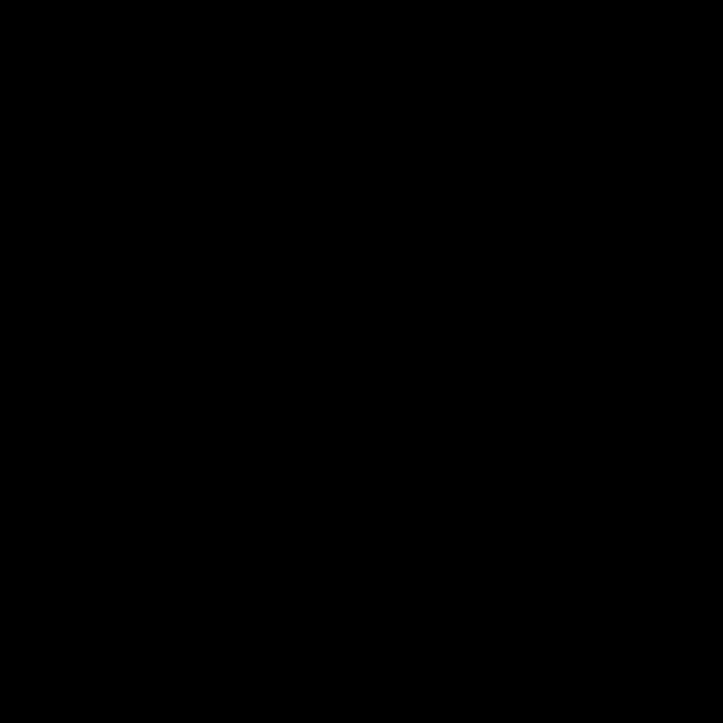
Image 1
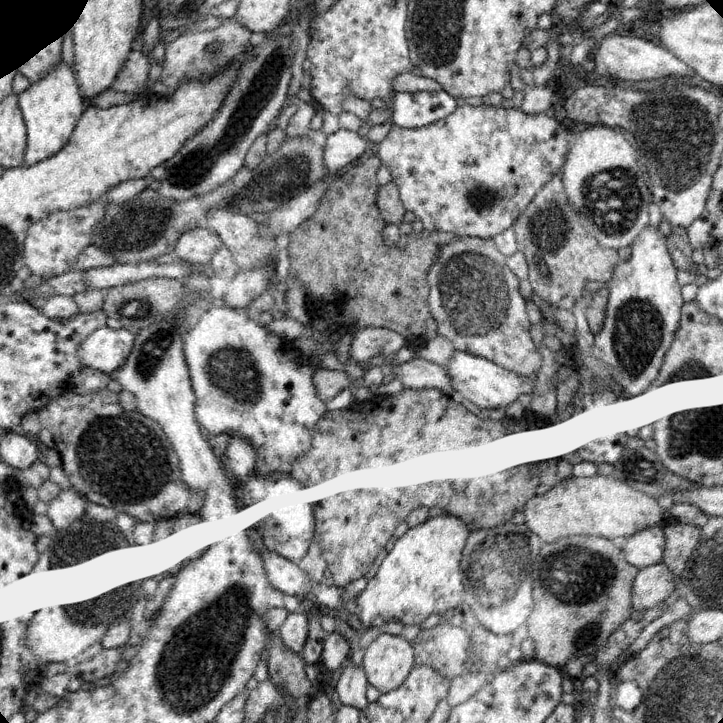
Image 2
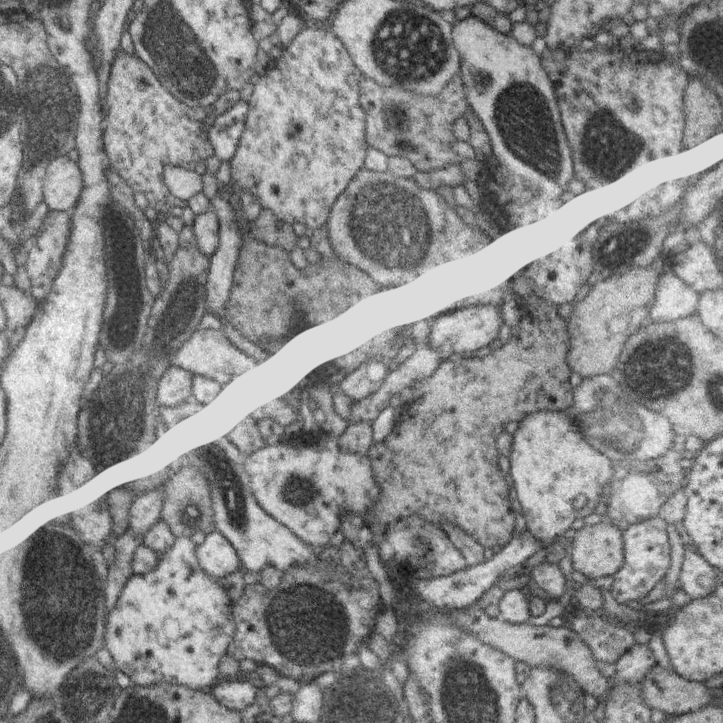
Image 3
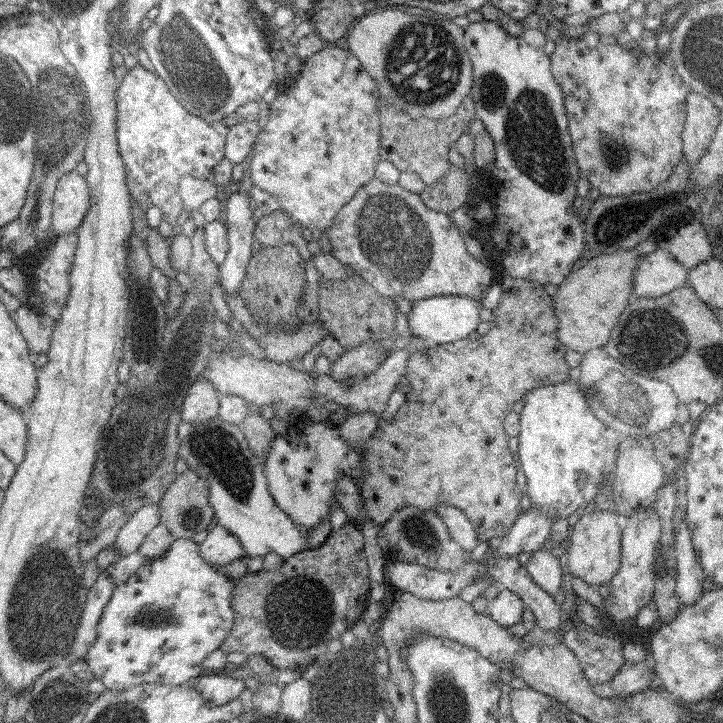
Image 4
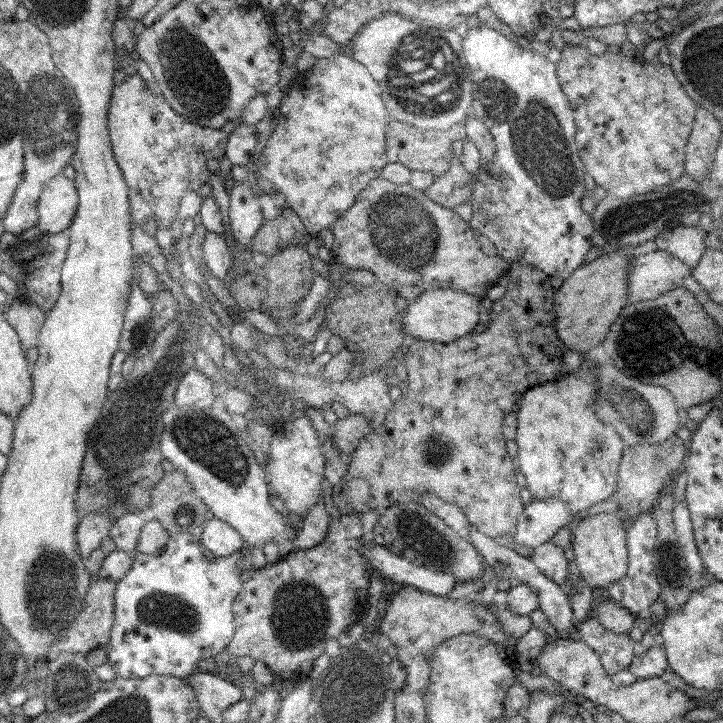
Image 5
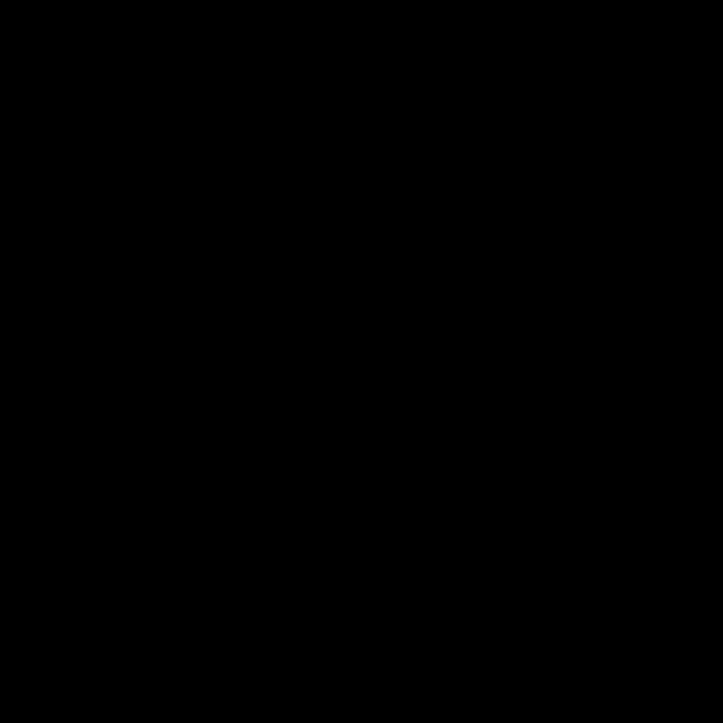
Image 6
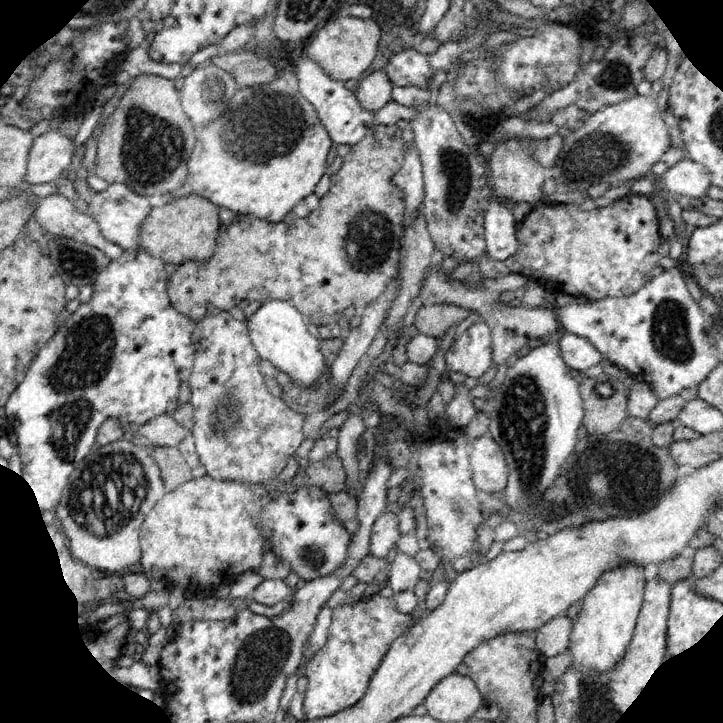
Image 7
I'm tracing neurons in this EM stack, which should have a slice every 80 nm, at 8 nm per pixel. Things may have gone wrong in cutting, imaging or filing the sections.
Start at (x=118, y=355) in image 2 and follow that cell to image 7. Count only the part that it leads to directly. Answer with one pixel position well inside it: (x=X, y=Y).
(x=579, y=354)

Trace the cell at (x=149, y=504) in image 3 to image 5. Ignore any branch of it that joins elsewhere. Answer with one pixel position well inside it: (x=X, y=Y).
(x=126, y=532)

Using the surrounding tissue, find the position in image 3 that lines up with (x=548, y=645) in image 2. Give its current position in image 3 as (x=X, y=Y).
(x=703, y=425)

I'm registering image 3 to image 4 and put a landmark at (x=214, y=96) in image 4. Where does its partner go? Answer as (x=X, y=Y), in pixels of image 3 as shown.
(x=202, y=83)

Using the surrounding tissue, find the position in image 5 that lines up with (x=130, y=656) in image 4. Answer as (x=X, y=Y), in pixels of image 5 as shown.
(x=139, y=646)

